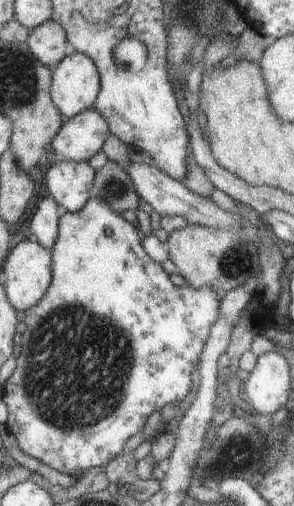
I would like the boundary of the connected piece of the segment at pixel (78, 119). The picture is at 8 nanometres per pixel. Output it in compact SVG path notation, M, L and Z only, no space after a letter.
M94 108L67 119L50 145L57 160L88 162L103 150L108 136L110 132L106 120Z

